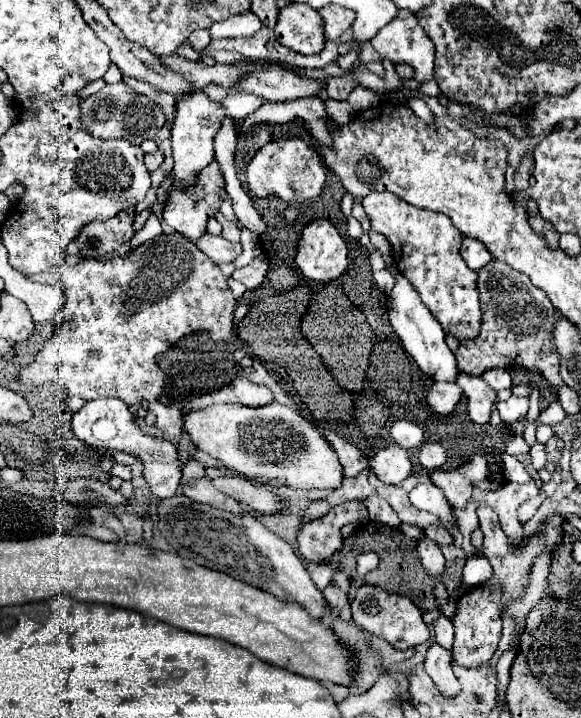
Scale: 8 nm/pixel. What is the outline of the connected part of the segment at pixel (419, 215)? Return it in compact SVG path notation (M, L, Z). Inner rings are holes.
M371 192L363 198L363 208L371 220L371 228L391 242L395 266L417 288L421 302L445 332L451 332L459 340L475 338L481 328L477 272L459 254L463 236L453 222L439 212L415 208L393 192Z

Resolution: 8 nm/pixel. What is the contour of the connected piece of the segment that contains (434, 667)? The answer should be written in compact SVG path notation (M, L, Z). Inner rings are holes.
M439 644L427 650L425 670L435 682L439 694L445 698L457 698L461 692L461 686L451 670L451 662L453 662L453 654L449 650L443 650Z

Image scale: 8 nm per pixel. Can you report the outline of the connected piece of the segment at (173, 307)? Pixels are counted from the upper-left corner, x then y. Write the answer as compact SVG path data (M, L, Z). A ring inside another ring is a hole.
M177 232L161 234L159 238L107 262L95 258L83 258L75 266L61 262L47 272L31 276L31 280L57 286L67 296L67 302L55 334L35 354L33 362L19 373L18 379L32 386L53 382L53 393L58 395L58 400L70 396L83 400L113 396L123 400L127 406L141 404L141 400L151 402L161 394L165 382L165 374L155 362L157 354L167 352L167 348L185 334L205 330L211 334L213 342L227 340L233 334L233 312L237 300L227 286L227 276L223 276L219 266L213 264L213 260L209 260L209 256L205 256L189 238Z

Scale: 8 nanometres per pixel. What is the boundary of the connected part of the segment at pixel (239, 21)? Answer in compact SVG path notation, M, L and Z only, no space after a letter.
M243 12L237 16L231 16L227 20L221 20L209 28L211 38L245 38L253 36L261 28L261 20L253 12Z

